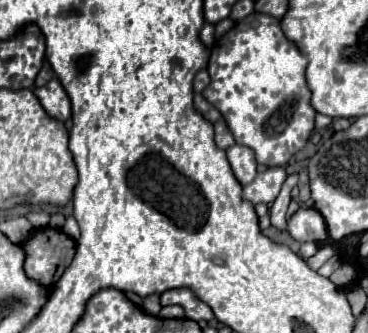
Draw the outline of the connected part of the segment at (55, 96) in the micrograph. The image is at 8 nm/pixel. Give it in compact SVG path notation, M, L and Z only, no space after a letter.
M57 78L49 80L43 88L37 88L35 96L41 100L41 106L45 108L45 112L51 118L57 118L57 120L65 122L71 116L69 96L67 96L67 92L63 90L63 86Z

